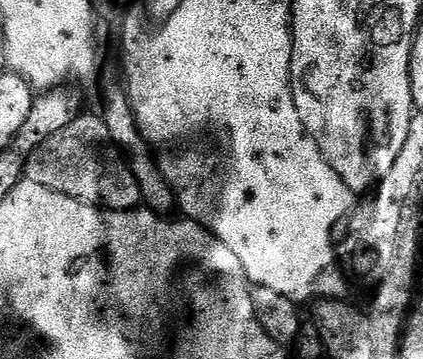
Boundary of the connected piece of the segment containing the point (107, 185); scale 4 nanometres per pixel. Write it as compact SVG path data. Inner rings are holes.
M98 115L78 116L72 123L68 123L68 127L64 127L64 131L56 131L56 135L48 139L48 143L34 150L26 164L25 180L40 187L48 187L52 191L60 191L60 195L68 195L80 203L97 205L104 209L124 211L125 209L137 209L142 205L140 187L136 187L136 179L130 170L130 163L122 156L112 135L108 135L108 127Z

